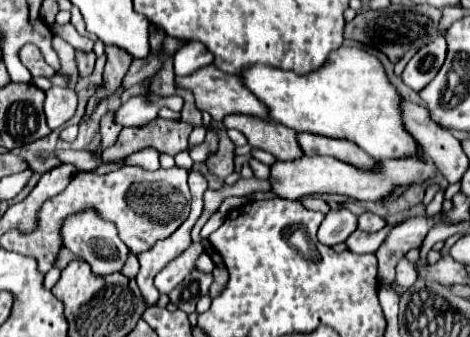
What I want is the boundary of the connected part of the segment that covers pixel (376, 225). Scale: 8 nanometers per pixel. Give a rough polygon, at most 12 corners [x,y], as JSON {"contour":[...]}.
{"contour":[[372,212],[358,216],[358,228],[376,232],[386,226],[386,220]]}

